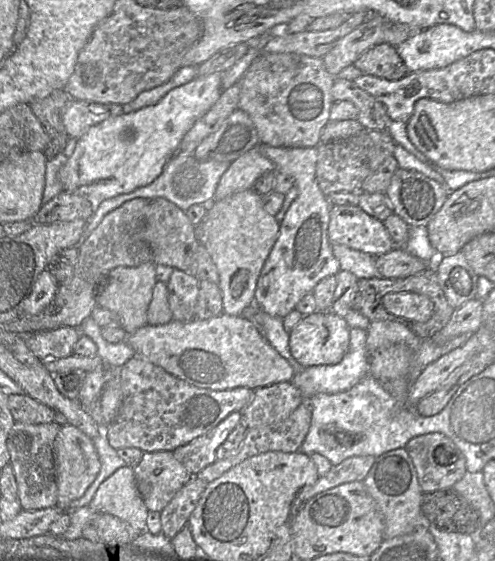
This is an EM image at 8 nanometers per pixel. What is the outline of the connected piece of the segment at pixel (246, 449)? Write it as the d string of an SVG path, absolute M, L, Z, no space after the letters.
M304 400L286 420L274 425L248 429L243 444L234 455L226 459L216 460L215 463L204 468L195 477L198 477L209 484L229 471L231 468L253 456L269 451L281 451L284 453L297 452L300 450L301 445L309 432L311 420L312 408L308 401Z

